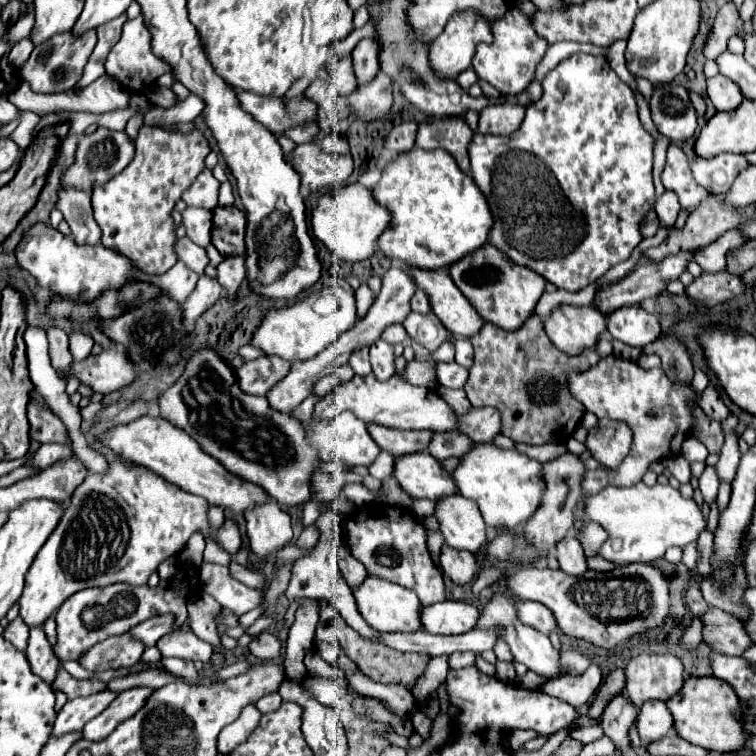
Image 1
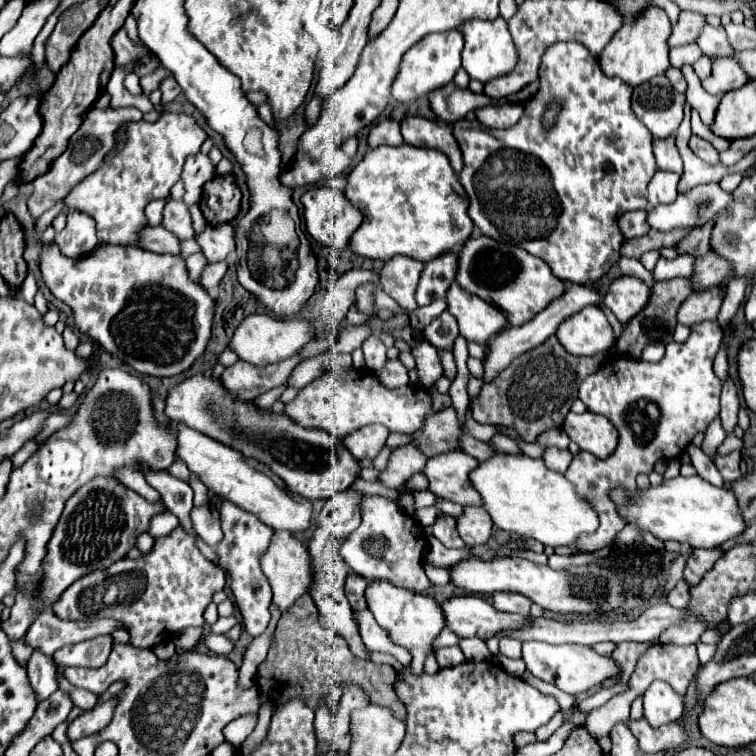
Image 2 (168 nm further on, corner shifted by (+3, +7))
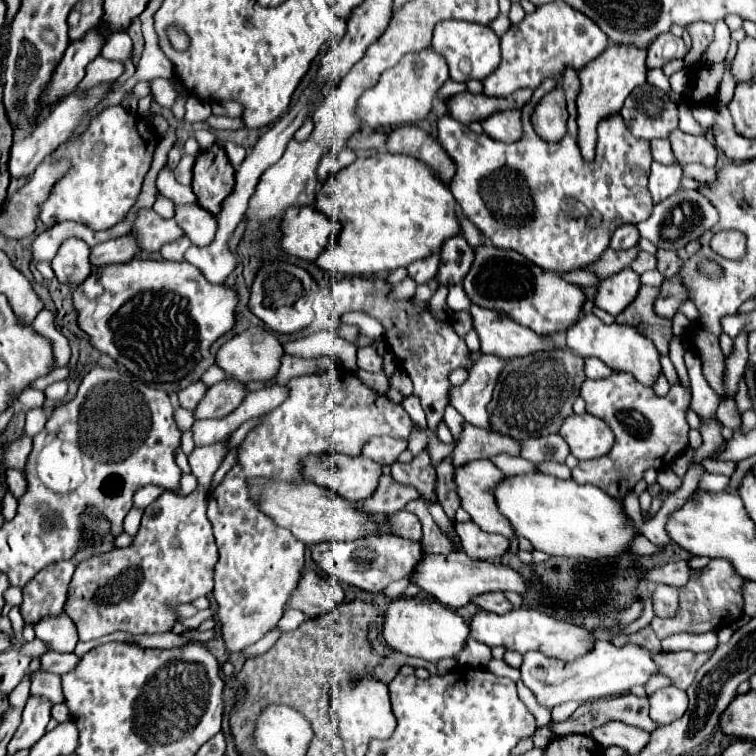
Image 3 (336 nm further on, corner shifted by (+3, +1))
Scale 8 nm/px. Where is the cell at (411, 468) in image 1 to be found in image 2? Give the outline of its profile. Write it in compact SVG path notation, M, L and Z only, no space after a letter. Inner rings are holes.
M452 451L428 459L424 473L430 479L430 491L440 499L482 507L480 493L476 493L470 481L470 471L474 471L478 465L480 461L472 455Z

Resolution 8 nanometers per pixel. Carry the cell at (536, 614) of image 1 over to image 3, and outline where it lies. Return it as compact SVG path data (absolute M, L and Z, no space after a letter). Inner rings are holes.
M484 593L484 595L478 595L476 599L472 599L472 603L476 603L484 611L492 611L492 613L500 613L500 615L514 609L514 605L508 601L508 597L504 593Z

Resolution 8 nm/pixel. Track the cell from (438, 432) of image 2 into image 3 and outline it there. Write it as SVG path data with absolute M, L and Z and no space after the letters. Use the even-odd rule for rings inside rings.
M464 423L464 429L456 439L456 445L452 451L452 465L460 467L460 465L466 465L468 461L490 459L498 453L518 455L520 445L514 439L508 439L508 435L478 429L470 423Z

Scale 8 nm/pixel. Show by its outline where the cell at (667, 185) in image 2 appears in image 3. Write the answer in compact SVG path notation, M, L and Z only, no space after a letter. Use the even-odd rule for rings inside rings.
M652 163L652 173L650 173L650 193L654 203L670 197L680 189L682 181L682 167L680 165L662 165L662 163Z

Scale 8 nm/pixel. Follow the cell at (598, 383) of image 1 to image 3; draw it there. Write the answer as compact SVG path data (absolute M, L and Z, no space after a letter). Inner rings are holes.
M612 373L608 379L592 381L586 379L580 389L582 399L586 401L586 411L608 423L614 431L616 443L612 451L600 459L580 461L572 469L572 479L576 483L592 483L606 491L608 495L624 501L634 485L644 479L644 471L650 467L668 467L678 453L688 447L690 425L686 421L686 411L690 409L690 389L682 383L672 385L668 395L658 397L650 387L636 383L632 375Z

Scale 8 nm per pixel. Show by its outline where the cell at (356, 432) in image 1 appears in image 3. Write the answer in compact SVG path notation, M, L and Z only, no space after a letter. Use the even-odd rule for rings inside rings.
M372 437L370 443L364 443L362 455L374 459L378 465L392 465L396 457L406 449L406 441L392 437Z

